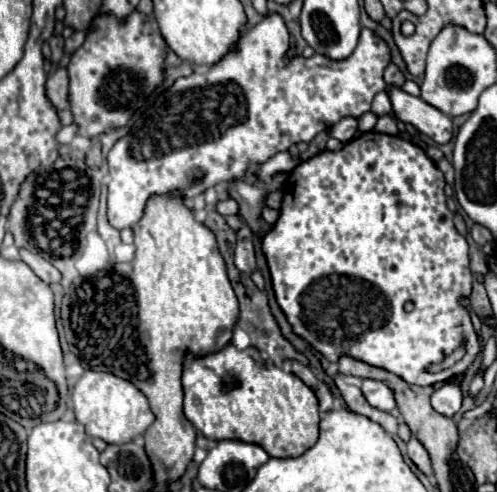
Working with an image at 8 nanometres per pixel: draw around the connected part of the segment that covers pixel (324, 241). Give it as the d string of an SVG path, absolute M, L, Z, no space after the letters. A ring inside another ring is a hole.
M365 132L359 138L353 138L347 142L339 152L325 150L299 166L295 166L289 172L289 178L283 186L283 204L281 204L281 216L273 224L273 228L265 234L263 238L263 252L269 264L271 272L271 282L273 282L273 292L277 298L279 308L287 316L287 322L291 324L293 332L305 340L307 346L317 350L321 356L325 356L329 362L339 362L343 356L351 356L355 360L361 360L365 364L385 368L399 378L403 378L407 384L419 384L419 386L429 386L443 382L451 376L457 376L469 368L469 364L475 360L479 354L479 338L471 322L469 310L461 304L461 298L471 296L471 284L473 284L473 274L469 268L469 256L467 256L467 240L455 230L453 226L453 214L449 212L445 204L445 180L443 172L437 170L433 160L427 158L427 154L399 138L399 136L389 136L389 134L379 134L379 132ZM405 302L413 302L415 308L413 312L405 312L403 306ZM459 346L465 346L465 356L453 364L451 368L437 372L437 374L427 374L425 368L435 362L443 362L449 354L453 354Z

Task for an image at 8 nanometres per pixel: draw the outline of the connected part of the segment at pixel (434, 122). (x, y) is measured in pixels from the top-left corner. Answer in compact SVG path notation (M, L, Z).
M399 86L387 88L393 114L399 122L415 126L421 134L429 136L437 144L447 144L453 136L453 124L451 118L427 104L421 98L415 98L407 92L403 92Z

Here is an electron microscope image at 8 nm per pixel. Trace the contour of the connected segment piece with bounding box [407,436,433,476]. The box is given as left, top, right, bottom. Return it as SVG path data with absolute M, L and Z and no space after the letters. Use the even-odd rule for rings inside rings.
M411 436L411 440L407 442L407 454L409 454L409 458L413 460L413 464L415 464L423 474L427 474L427 476L433 474L429 454L427 454L427 450L423 448L423 444L421 444L415 436Z

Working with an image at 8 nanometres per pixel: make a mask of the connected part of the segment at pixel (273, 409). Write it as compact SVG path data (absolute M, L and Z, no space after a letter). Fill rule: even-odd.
M233 342L223 346L219 352L209 352L205 356L193 356L191 352L183 358L183 404L185 418L209 440L241 440L259 444L273 458L293 458L309 450L319 438L319 410L317 398L295 374L277 368L273 362L265 360L261 352L253 346L237 350Z

